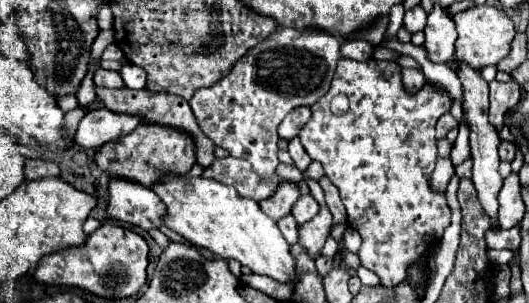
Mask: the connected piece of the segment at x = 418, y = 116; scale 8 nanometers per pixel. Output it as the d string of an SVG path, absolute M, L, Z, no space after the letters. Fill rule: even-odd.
M341 58L337 64L335 78L329 92L311 106L313 116L301 128L299 140L311 160L323 164L325 176L339 188L341 200L347 210L347 224L355 228L363 244L357 252L361 264L381 278L383 286L397 286L407 278L407 266L419 260L427 242L435 236L439 238L443 230L451 224L451 208L447 204L445 192L437 192L429 178L437 162L437 140L435 124L439 116L451 110L453 98L427 82L415 94L405 90L401 80L401 68L389 60L347 60ZM345 94L349 98L349 110L345 114L333 114L329 104L333 96Z

